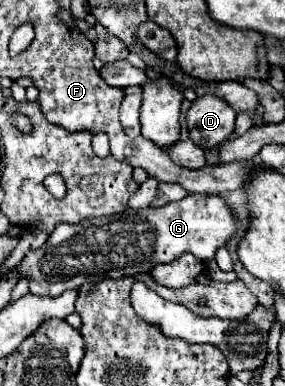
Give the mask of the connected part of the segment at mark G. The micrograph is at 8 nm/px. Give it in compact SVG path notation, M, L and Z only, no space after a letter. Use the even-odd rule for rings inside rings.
M188 194L180 202L166 204L164 208L140 208L132 212L126 208L122 214L106 218L84 218L78 224L56 224L50 238L42 248L26 252L24 260L16 266L20 278L30 280L30 294L60 296L68 288L84 286L84 276L94 278L124 278L140 272L150 272L156 264L166 264L184 252L200 260L212 260L216 250L236 234L236 222L218 196Z

